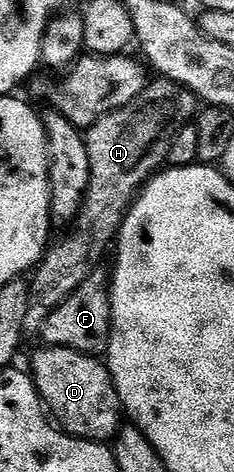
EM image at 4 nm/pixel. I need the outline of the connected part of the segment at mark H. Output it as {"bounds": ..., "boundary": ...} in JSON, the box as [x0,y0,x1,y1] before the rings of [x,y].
{"bounds":[24,78,200,333],"boundary":[[[155,78],[148,83],[146,90],[139,97],[133,102],[129,102],[129,106],[121,106],[121,110],[105,114],[105,118],[98,120],[92,128],[86,129],[85,139],[89,150],[91,181],[87,197],[83,200],[83,207],[80,208],[77,217],[79,229],[72,236],[65,237],[60,244],[52,243],[34,269],[29,280],[31,308],[25,314],[24,333],[42,333],[45,318],[49,318],[49,314],[53,314],[53,310],[57,310],[57,306],[61,306],[61,302],[68,300],[82,286],[85,278],[92,276],[102,265],[99,263],[102,262],[103,255],[106,252],[108,255],[109,249],[114,245],[119,228],[123,225],[123,219],[131,209],[135,197],[142,192],[143,185],[167,164],[169,146],[173,146],[173,138],[177,138],[179,131],[196,119],[200,108],[199,97],[195,96],[190,89],[173,80]]]}

